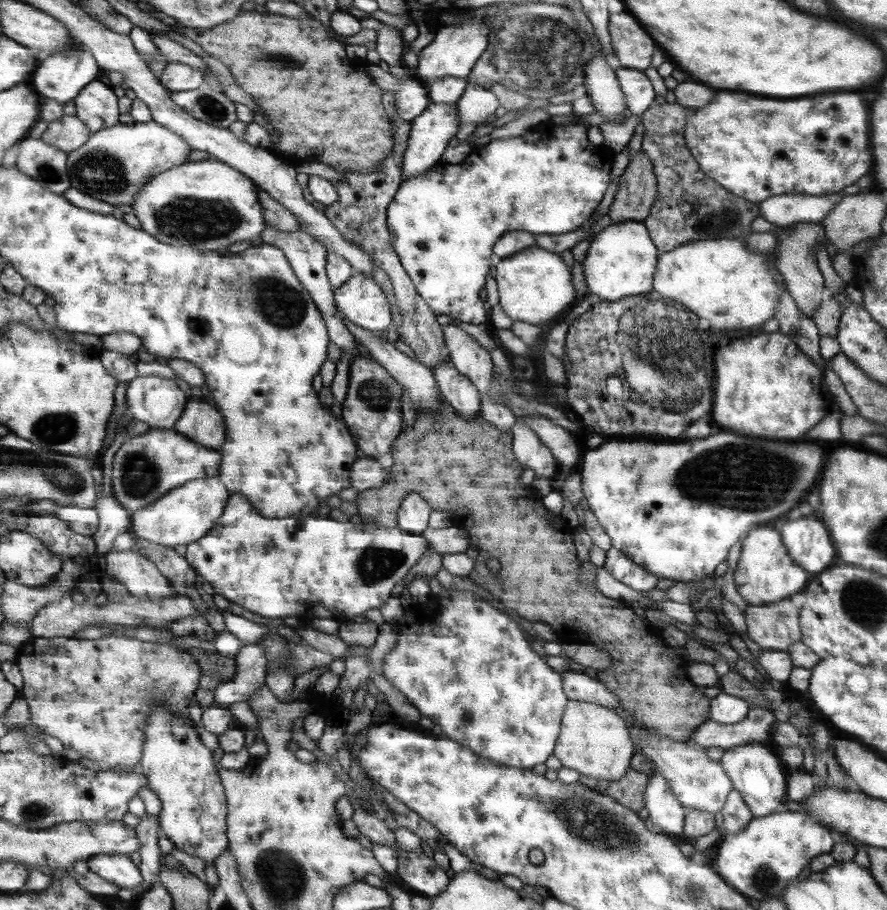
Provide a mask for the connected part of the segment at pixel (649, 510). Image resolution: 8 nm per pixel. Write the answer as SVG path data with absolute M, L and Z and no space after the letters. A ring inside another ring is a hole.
M729 430L706 440L680 442L680 446L676 442L602 442L595 449L584 450L579 475L586 497L584 503L612 539L613 548L658 579L670 579L676 583L700 582L715 575L716 566L728 560L728 550L738 544L754 524L770 524L770 520L794 512L798 504L806 504L806 496L810 496L810 492L821 483L828 448L833 446L814 442L806 444L802 440L772 442L748 438Z

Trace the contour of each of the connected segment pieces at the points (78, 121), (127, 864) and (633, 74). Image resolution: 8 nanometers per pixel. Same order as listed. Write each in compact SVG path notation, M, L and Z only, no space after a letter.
M77 115L64 116L50 123L42 139L71 153L86 145L93 133L93 130Z
M102 854L89 859L88 865L93 875L118 884L128 892L142 880L139 867L132 863L128 855Z
M615 66L629 115L642 115L655 102L656 94L644 71Z

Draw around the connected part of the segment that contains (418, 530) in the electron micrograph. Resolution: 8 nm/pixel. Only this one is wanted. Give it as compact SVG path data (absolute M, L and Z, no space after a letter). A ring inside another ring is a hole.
M410 493L403 496L397 513L397 527L414 535L422 535L429 528L431 512L429 502L421 494Z

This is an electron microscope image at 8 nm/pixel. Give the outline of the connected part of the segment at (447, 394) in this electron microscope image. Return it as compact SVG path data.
M451 359L433 368L439 392L445 401L465 419L476 419L481 410L481 394L476 385L455 369Z

